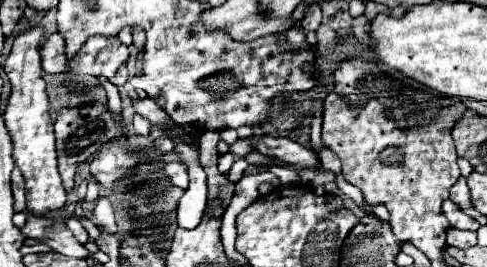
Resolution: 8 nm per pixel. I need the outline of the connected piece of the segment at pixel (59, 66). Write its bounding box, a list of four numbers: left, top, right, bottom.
[41,32,65,72]

